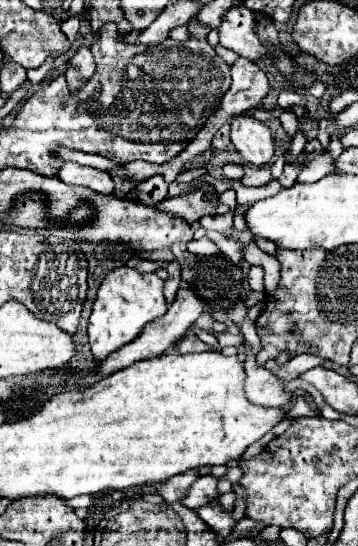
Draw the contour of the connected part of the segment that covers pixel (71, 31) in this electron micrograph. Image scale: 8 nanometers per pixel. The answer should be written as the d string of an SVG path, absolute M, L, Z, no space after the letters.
M69 18L65 24L61 24L61 30L63 30L63 34L67 36L69 42L75 42L77 40L77 32L79 32L79 20L77 18Z

